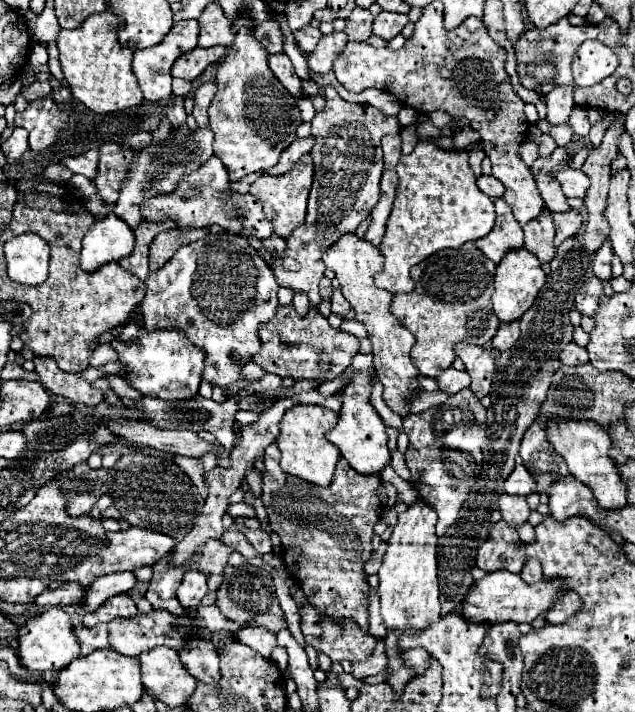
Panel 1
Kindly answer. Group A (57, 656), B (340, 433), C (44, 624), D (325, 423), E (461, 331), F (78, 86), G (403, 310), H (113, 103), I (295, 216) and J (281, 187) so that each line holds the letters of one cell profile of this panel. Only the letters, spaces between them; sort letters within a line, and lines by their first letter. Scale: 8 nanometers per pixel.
A C
B
D
E G
F H
I J

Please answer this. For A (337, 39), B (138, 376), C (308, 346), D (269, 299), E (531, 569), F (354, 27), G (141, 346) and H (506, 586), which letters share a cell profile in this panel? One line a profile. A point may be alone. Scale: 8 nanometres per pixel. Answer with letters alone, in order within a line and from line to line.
A
B G
C
D
E
F
H

